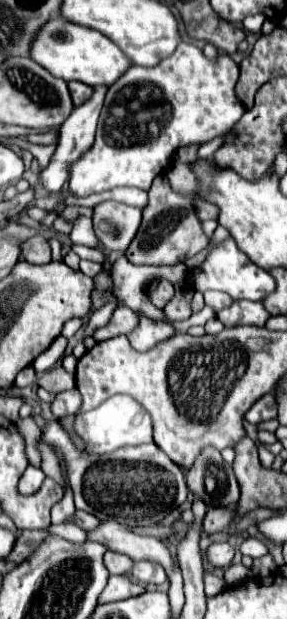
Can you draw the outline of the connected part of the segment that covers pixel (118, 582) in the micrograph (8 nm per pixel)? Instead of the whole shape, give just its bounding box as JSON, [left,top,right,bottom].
[98,575,146,603]

